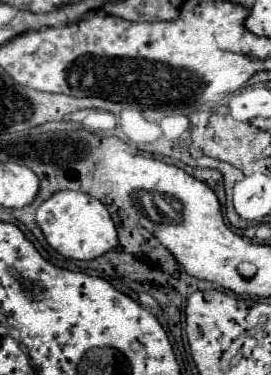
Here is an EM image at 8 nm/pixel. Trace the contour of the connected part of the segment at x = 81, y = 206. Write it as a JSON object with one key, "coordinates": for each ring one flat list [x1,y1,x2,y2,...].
{"coordinates":[[56,192,52,198,42,202,36,212,36,222,46,236,46,242,72,260,94,260,118,246,118,232,108,208,84,192]]}

